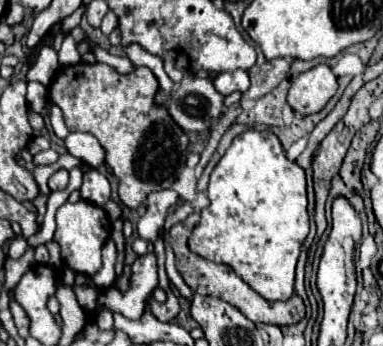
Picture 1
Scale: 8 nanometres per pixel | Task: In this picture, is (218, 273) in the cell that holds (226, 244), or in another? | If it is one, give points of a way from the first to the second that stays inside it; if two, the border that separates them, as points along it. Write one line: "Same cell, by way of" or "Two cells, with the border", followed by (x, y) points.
Two cells, with the border (195, 254), (217, 264), (226, 264), (245, 282)

